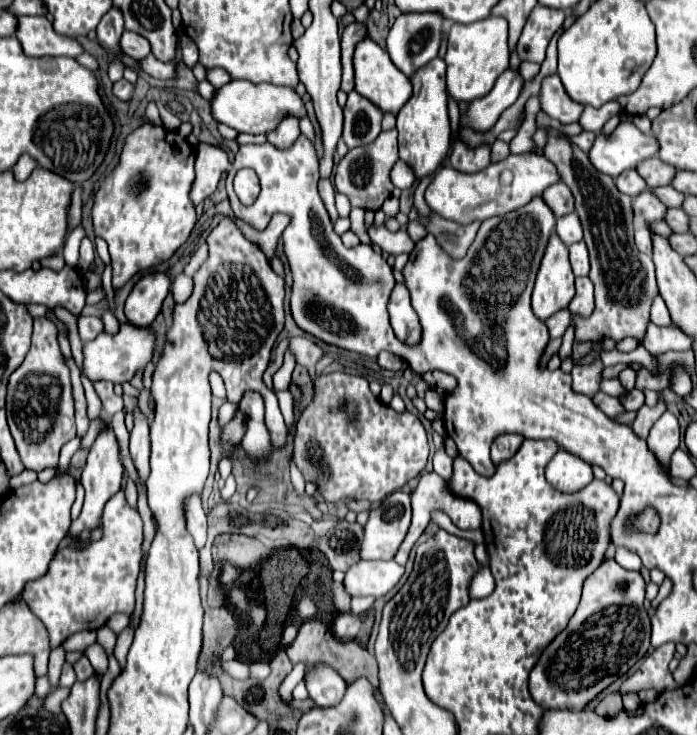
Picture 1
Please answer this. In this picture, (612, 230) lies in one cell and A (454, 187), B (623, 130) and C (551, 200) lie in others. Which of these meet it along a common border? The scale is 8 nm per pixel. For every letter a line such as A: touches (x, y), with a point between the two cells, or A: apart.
A: touches (553, 164)
B: touches (597, 168)
C: touches (571, 192)

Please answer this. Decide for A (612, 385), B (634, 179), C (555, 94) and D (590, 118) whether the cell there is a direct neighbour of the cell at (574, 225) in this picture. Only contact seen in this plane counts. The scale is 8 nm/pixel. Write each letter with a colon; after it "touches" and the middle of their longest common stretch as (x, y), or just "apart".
A: apart
B: apart
C: apart
D: apart

